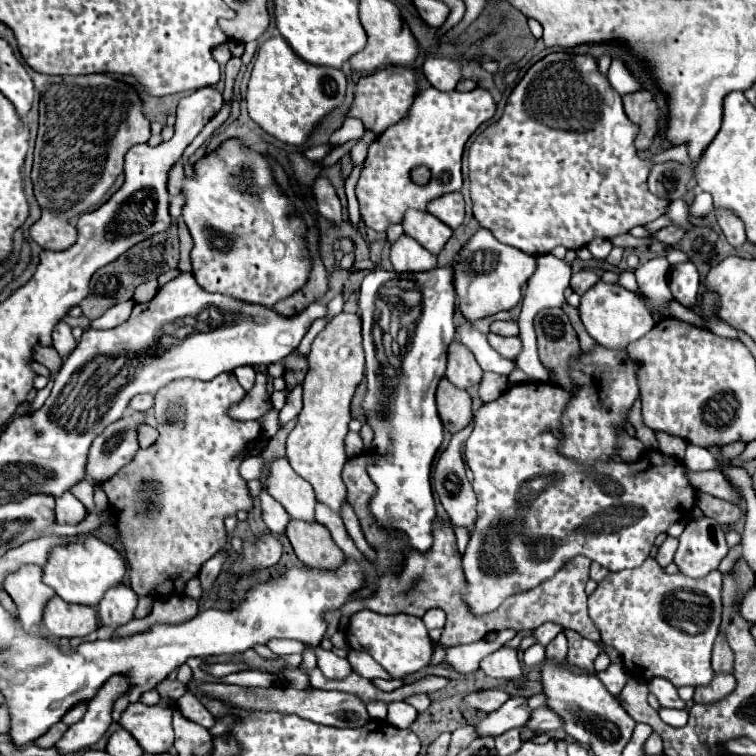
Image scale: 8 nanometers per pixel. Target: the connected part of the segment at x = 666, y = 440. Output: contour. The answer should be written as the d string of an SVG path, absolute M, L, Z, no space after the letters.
M657 433L657 441L659 441L659 451L663 451L665 455L671 455L671 457L683 461L685 447L687 447L687 443L683 443L683 439L675 439L673 435Z

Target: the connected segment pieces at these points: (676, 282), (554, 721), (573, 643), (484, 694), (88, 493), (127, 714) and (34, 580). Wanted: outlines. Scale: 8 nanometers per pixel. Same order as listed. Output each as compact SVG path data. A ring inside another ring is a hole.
M679 263L671 267L669 273L669 289L677 303L687 309L697 305L697 291L699 291L699 273L693 263Z
M539 707L531 711L531 717L525 725L527 729L531 729L533 733L545 733L545 731L555 731L561 727L559 717L553 711L547 711L547 707Z
M567 629L565 635L567 635L567 641L569 641L569 653L567 653L567 663L569 665L575 665L579 669L593 671L593 661L597 659L599 653L608 653L609 649L612 649L612 655L608 655L611 663L620 662L621 660L620 653L613 647L589 641L589 639L581 637L579 633L575 633L571 629ZM616 653L618 653L618 657L616 657Z
M489 689L489 691L477 691L477 693L467 695L465 703L469 707L475 707L475 709L483 711L483 713L491 713L491 711L497 711L507 699L509 699L509 695L505 691Z
M83 479L79 485L73 485L73 487L71 487L71 493L73 493L85 507L95 509L95 503L93 503L93 485L91 485L87 479Z
M129 705L119 719L119 725L127 729L135 741L147 753L165 753L173 747L173 711L161 705Z
M21 565L17 571L7 573L3 581L3 589L17 605L19 621L23 627L41 625L43 607L55 591L41 581L41 567L39 565Z

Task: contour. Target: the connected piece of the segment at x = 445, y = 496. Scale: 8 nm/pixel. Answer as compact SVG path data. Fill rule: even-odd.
M475 417L471 419L471 423L463 431L459 431L459 433L453 435L449 447L441 453L441 457L439 457L437 465L435 465L435 471L433 471L433 485L435 485L435 491L439 495L441 505L445 507L445 511L449 515L451 525L453 527L465 527L469 535L473 533L475 519L477 519L477 511L475 511L477 499L475 499L475 493L473 493L471 483L465 477L465 463L463 463L463 455L461 455L461 443L471 435L471 427L473 425L475 425Z

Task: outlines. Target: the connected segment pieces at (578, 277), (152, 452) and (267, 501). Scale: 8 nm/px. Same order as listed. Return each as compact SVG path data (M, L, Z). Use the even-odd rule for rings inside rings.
M579 271L579 273L573 273L571 277L571 289L577 293L577 295L583 295L589 287L593 287L595 283L599 281L599 277L593 273L593 271Z
M231 373L217 375L213 381L177 379L167 387L161 387L155 393L153 415L173 417L173 421L161 421L157 425L159 439L151 447L139 449L129 465L119 469L117 475L103 483L103 491L115 517L113 525L119 531L125 559L129 563L131 589L137 595L183 595L185 583L197 577L201 565L227 543L223 519L227 515L235 515L239 509L251 509L253 501L247 493L245 479L239 475L241 459L237 453L261 437L261 425L259 421L233 421L227 415L227 409L233 403L239 403L243 397L245 391Z
M267 491L259 493L261 499L261 511L263 511L263 521L267 523L269 531L275 535L283 535L285 527L289 523L289 515L287 511L281 507L281 503L277 503Z

